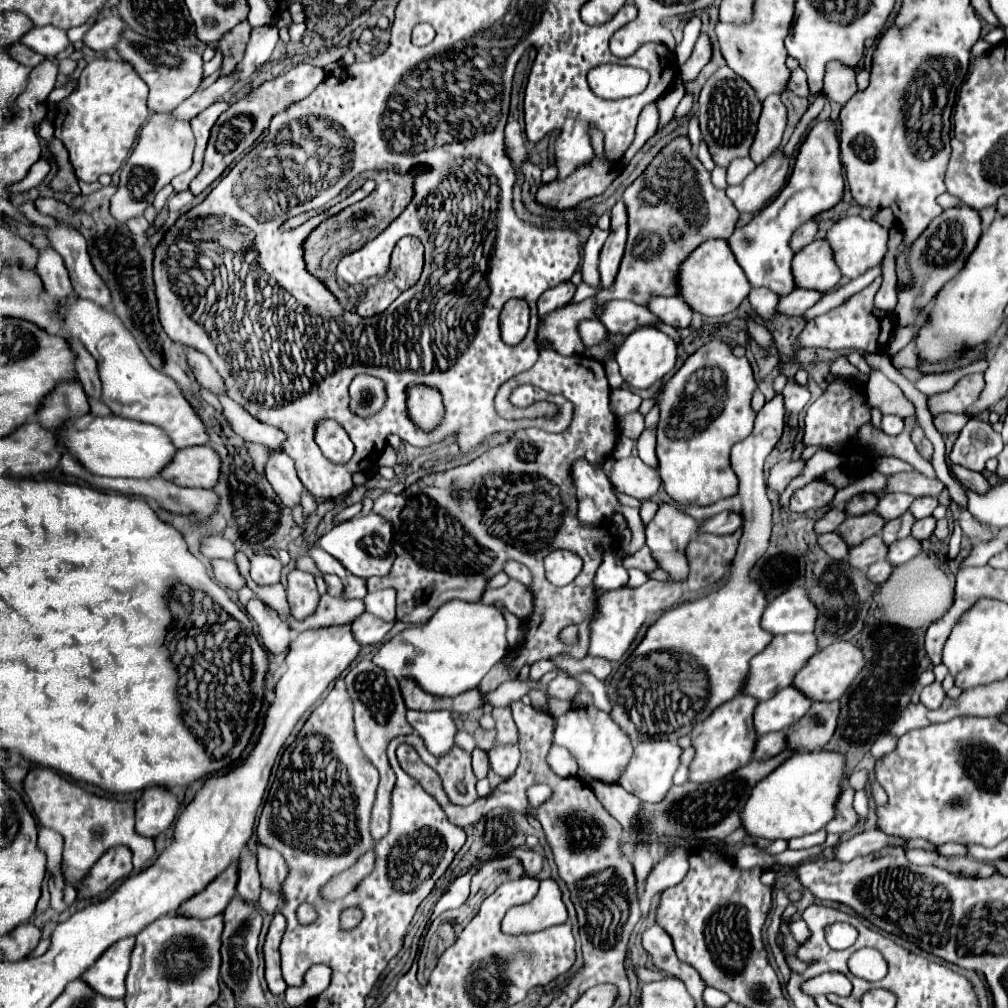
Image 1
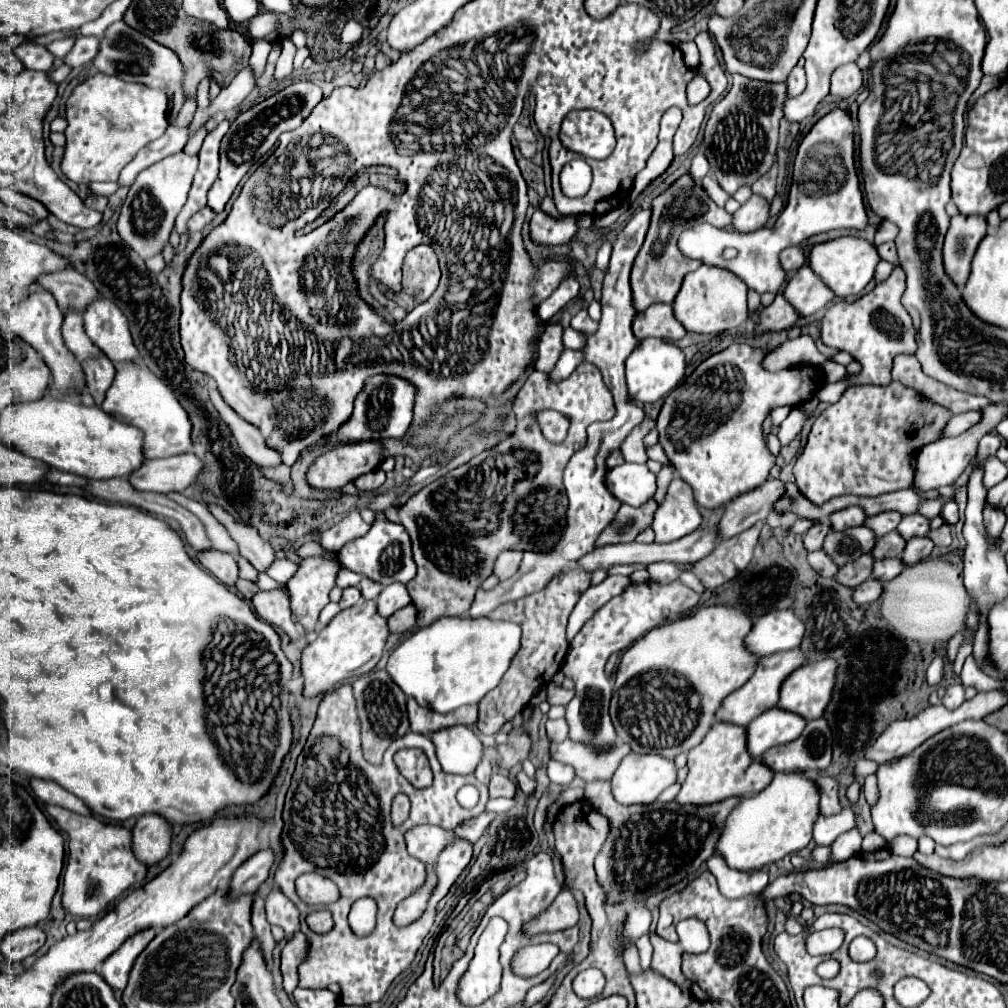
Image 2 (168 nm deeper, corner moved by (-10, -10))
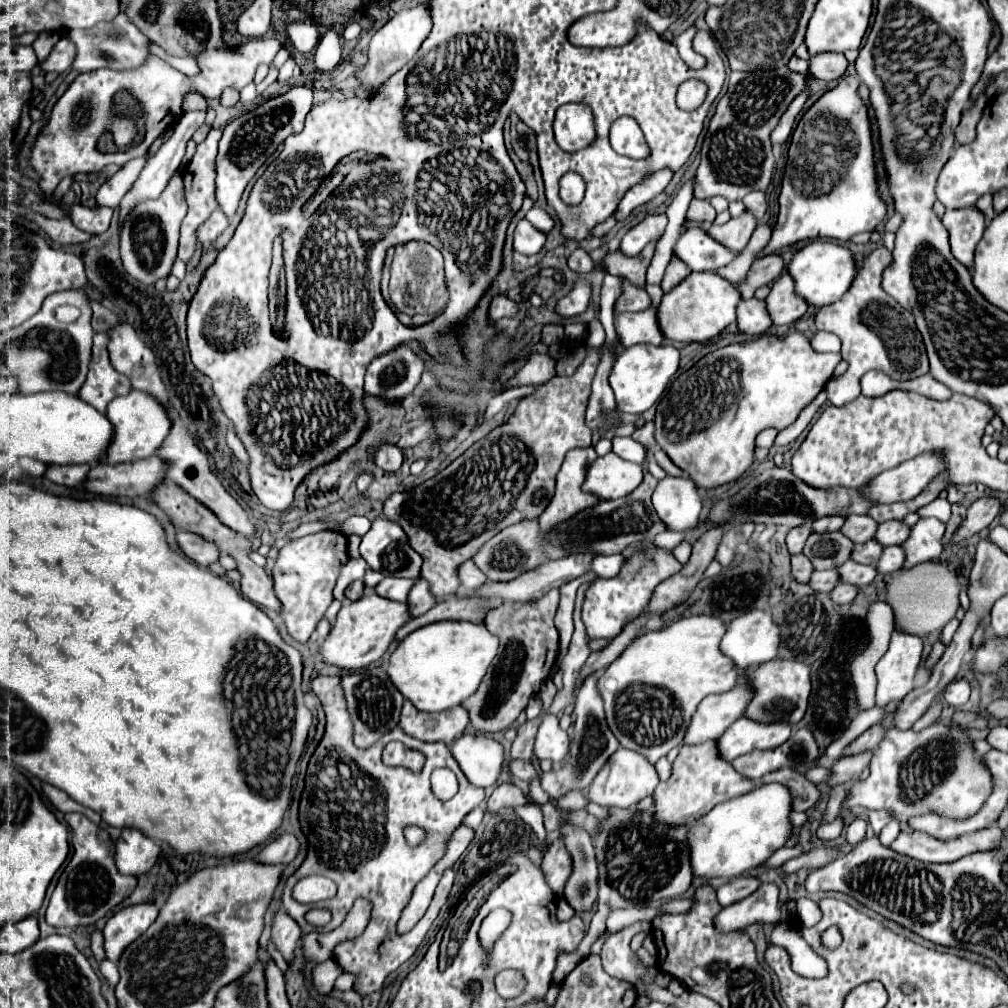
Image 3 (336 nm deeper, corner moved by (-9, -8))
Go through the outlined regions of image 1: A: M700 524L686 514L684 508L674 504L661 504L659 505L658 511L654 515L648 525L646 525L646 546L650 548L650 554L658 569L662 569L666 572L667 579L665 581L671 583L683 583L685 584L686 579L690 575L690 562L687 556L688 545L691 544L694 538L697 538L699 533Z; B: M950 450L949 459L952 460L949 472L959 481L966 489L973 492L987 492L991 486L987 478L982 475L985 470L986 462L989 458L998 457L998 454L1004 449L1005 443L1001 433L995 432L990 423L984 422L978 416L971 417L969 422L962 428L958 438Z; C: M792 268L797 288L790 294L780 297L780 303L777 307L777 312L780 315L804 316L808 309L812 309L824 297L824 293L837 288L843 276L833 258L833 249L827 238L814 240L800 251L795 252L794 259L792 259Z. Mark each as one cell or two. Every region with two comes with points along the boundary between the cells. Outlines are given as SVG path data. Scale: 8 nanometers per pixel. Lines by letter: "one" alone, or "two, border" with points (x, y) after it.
A: one
B: two, border (952, 463), (963, 465), (981, 473)
C: two, border (797, 287), (815, 289), (823, 293)

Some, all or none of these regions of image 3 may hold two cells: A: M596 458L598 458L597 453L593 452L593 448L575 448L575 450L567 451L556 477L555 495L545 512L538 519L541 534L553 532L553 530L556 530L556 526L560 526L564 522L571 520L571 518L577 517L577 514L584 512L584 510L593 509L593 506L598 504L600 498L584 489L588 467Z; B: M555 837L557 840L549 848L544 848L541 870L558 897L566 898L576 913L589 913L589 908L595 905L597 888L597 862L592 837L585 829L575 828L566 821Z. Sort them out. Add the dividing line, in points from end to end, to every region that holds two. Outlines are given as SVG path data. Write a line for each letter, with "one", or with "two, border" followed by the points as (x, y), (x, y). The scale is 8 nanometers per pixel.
A: one
B: two, border (558, 834), (567, 846), (572, 859), (572, 871), (563, 888), (564, 896)

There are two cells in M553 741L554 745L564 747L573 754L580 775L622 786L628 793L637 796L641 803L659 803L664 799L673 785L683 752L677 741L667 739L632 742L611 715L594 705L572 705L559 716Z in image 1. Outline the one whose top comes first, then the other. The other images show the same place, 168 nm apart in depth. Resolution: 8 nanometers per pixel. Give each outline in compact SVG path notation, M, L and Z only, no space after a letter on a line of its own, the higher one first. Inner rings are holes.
M572 705L571 709L557 718L554 745L564 747L577 760L580 775L591 776L600 782L619 785L617 779L632 758L634 742L629 739L611 715L594 705Z
M656 740L645 742L634 742L632 758L617 779L628 793L637 796L641 803L659 803L668 794L673 785L673 778L680 766L683 749L678 746L677 741Z

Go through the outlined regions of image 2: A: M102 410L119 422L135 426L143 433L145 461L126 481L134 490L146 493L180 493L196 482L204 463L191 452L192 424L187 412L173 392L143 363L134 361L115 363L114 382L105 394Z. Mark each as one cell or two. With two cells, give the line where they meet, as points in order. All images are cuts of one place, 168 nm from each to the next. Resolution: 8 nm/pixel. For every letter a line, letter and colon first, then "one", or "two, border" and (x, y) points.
A: two, border (190, 451), (167, 456), (145, 460)

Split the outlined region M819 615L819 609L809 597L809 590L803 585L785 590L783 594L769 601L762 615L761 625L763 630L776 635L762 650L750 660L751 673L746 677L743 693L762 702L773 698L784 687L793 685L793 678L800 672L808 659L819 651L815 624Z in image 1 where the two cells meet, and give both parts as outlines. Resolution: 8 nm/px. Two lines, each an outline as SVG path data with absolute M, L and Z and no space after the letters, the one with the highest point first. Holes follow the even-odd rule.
M803 585L785 590L769 601L762 615L763 630L776 636L789 633L814 633L819 609Z
M789 633L775 636L765 650L750 660L751 673L746 677L743 693L756 698L759 702L773 698L773 695L778 694L784 687L793 685L796 673L800 672L806 666L808 659L818 651L817 638L813 633Z

